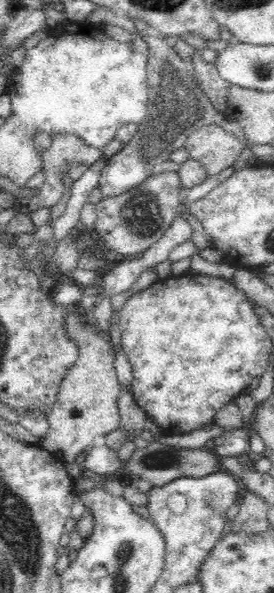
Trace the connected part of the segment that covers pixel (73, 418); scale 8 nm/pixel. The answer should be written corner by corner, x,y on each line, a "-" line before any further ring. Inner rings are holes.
72,306
65,317
66,335
78,344
78,357
65,371
55,400
45,413
48,431
38,442
49,452
62,451
62,459
72,467
76,456
93,447
98,435
107,435
119,427
120,414
117,406
120,382
114,369
114,354
106,339
98,335
93,323
79,321
80,310

